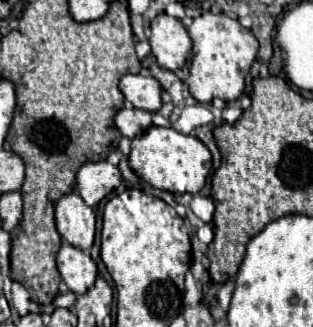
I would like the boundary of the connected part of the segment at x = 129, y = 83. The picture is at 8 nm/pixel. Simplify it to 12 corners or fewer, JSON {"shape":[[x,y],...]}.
{"shape":[[126,74],[124,98],[140,110],[162,108],[162,86],[152,76]]}

